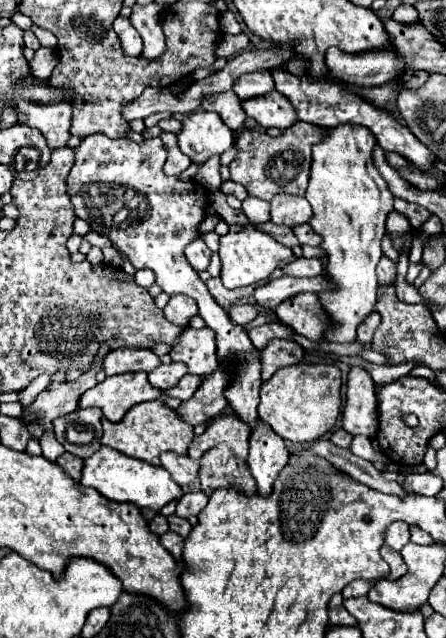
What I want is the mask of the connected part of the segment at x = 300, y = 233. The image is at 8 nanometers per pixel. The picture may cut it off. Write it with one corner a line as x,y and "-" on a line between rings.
300,224
296,228
292,228
294,236
298,238
298,242
304,246
318,246
320,244
320,236
316,236
316,232
312,232
312,228
308,228
308,224

